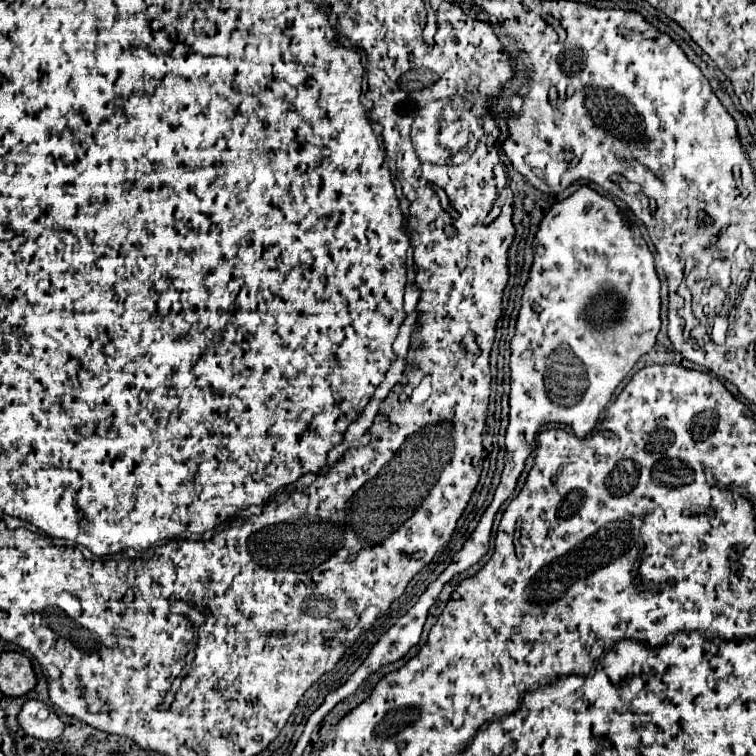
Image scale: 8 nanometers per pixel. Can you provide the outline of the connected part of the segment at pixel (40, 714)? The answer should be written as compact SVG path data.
M35 699L25 701L21 713L17 715L17 721L21 729L35 739L53 741L63 733L63 723L57 713L49 705Z

